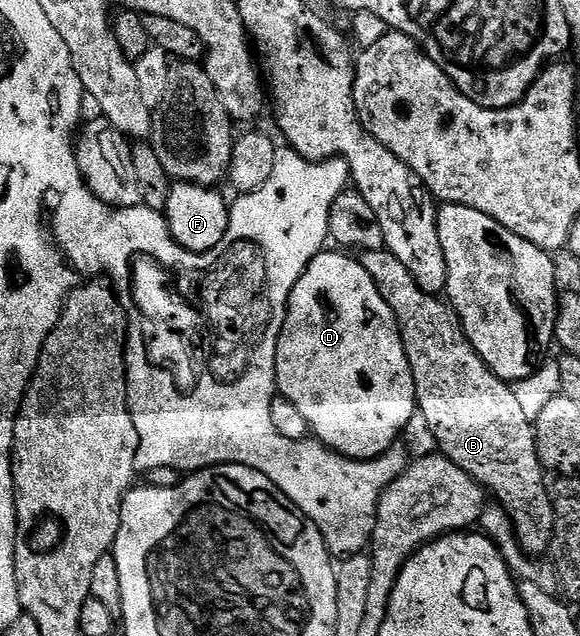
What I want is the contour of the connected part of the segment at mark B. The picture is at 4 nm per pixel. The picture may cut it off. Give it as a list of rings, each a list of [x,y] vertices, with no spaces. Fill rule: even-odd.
[[[387,249],[384,251],[366,251],[359,262],[367,273],[371,273],[371,281],[383,293],[383,301],[395,313],[397,327],[401,331],[401,346],[407,353],[407,361],[411,365],[411,377],[415,381],[417,394],[417,410],[427,417],[431,425],[431,433],[435,433],[440,454],[450,459],[459,469],[463,469],[482,487],[488,489],[498,504],[504,507],[513,521],[513,534],[521,548],[528,556],[541,555],[550,550],[555,525],[555,499],[549,496],[549,487],[545,484],[546,468],[541,465],[537,452],[537,432],[534,420],[519,405],[513,387],[506,383],[489,368],[482,352],[473,348],[471,340],[465,336],[459,320],[453,311],[444,303],[444,298],[427,295],[419,285],[415,285],[415,277],[407,273],[407,265],[399,261]]]

